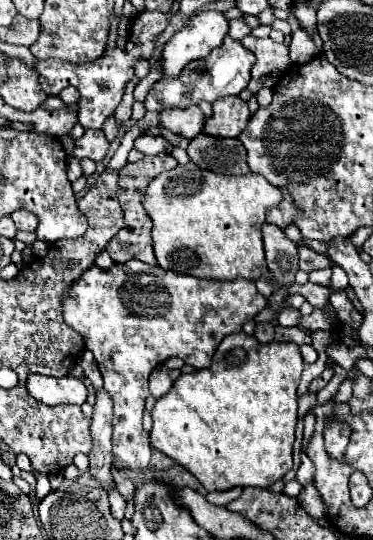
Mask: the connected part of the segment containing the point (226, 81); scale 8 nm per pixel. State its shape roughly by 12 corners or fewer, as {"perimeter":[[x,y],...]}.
{"perimeter":[[226,35],[182,77],[150,89],[148,111],[190,107],[238,95],[256,63]]}

